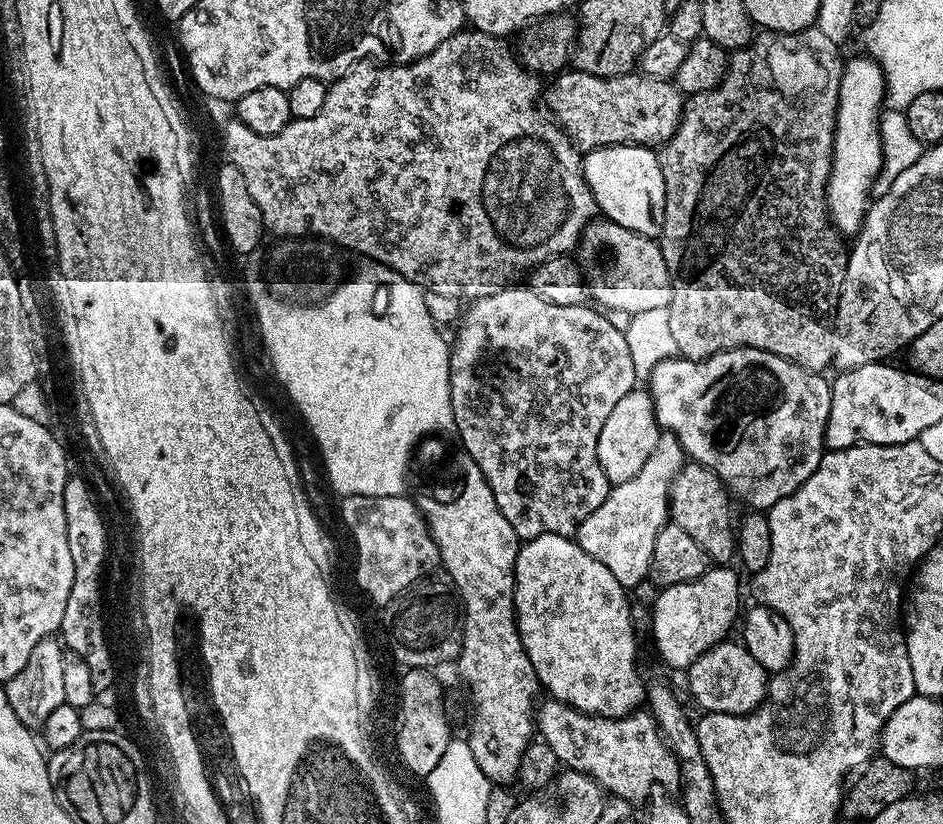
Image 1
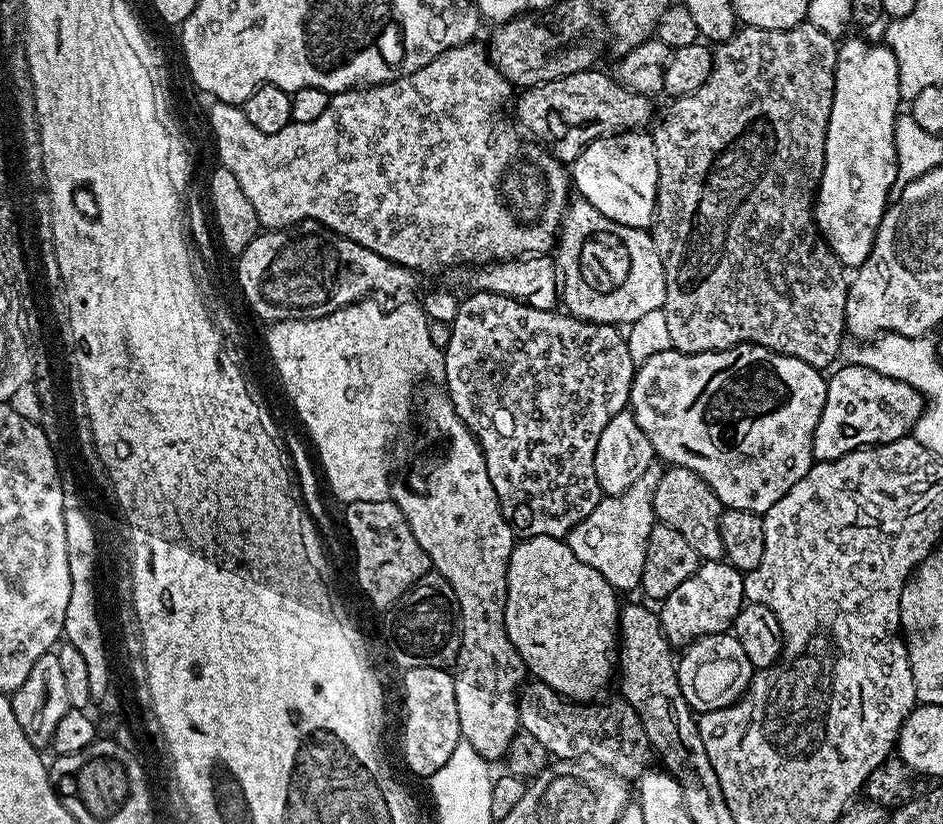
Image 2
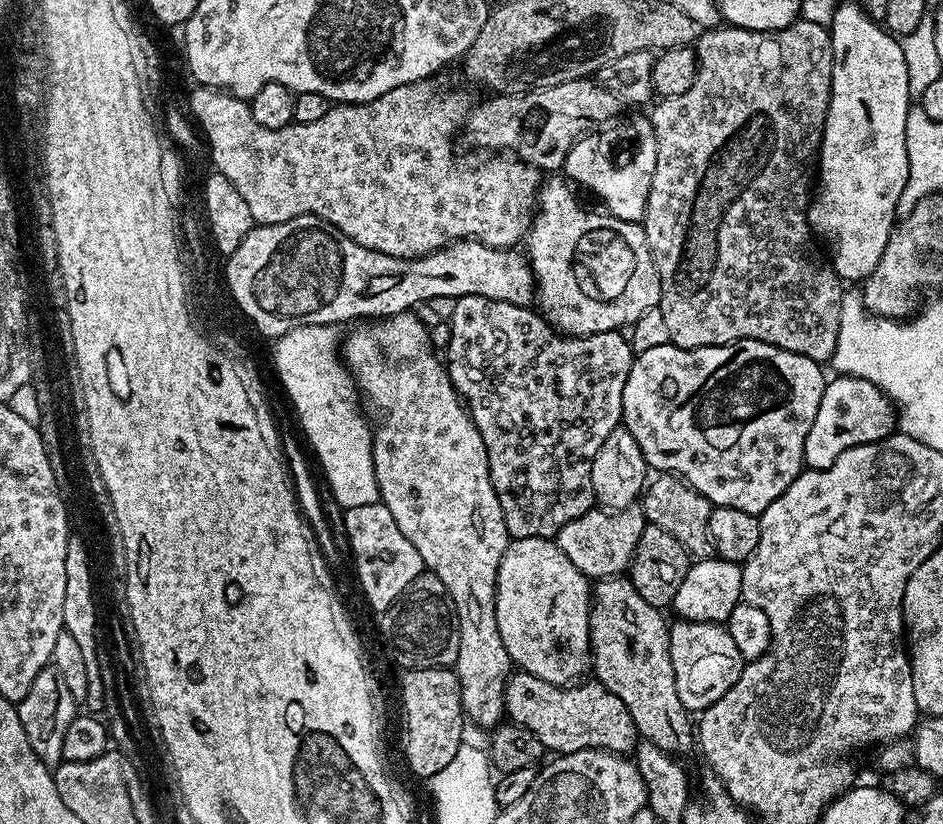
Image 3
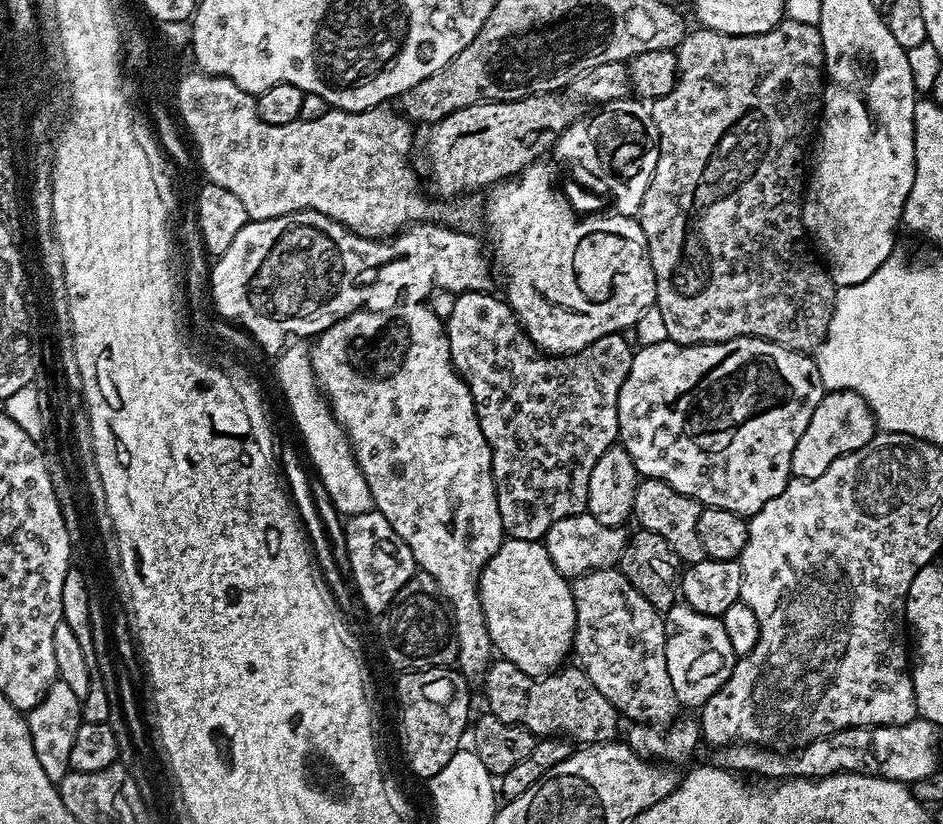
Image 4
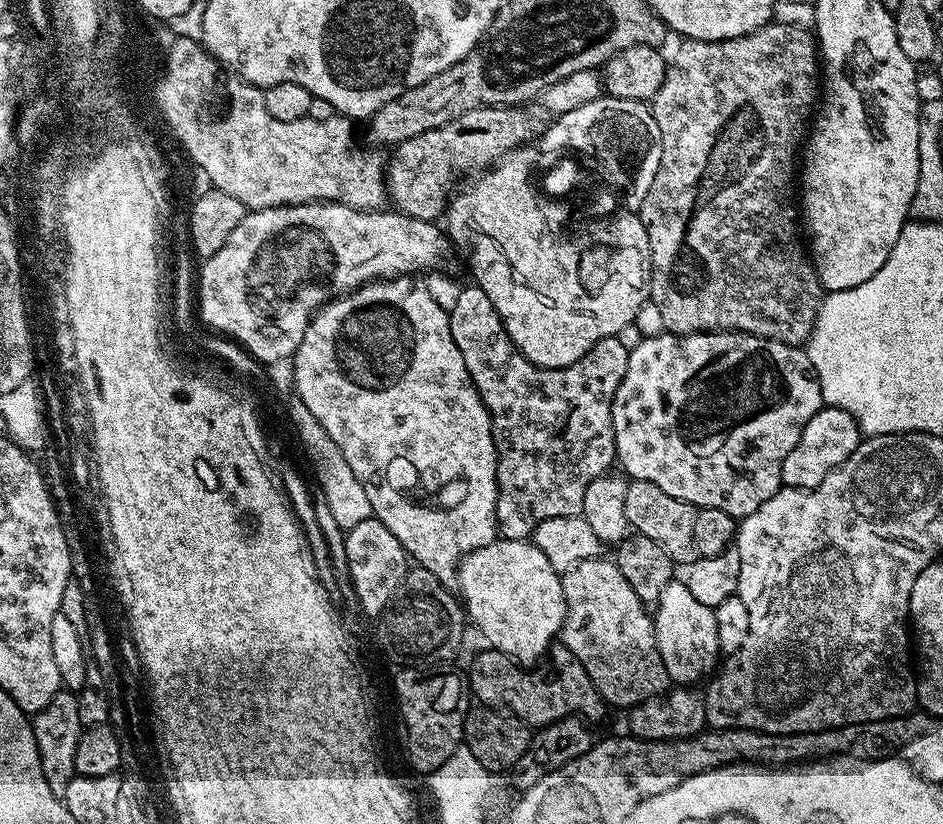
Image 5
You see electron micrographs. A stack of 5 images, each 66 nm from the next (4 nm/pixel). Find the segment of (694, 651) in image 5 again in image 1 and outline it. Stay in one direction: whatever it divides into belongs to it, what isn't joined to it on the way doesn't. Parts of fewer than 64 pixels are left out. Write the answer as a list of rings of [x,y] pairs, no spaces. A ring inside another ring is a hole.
[[[721,642],[704,652],[688,669],[688,688],[703,711],[714,713],[744,714],[759,708],[767,699],[769,673],[765,672],[743,643]]]

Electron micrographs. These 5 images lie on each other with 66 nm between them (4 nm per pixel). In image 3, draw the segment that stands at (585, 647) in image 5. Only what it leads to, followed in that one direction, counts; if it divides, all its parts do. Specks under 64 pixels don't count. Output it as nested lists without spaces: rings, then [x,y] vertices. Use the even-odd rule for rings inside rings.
[[[609,578],[606,580],[599,581],[595,585],[592,602],[590,605],[590,611],[588,614],[588,621],[590,622],[591,638],[592,638],[592,663],[591,667],[596,668],[595,679],[602,686],[606,686],[606,690],[610,690],[610,694],[618,694],[618,698],[622,698],[622,706],[626,706],[626,710],[630,710],[630,718],[634,718],[634,726],[636,727],[637,733],[643,739],[650,741],[654,746],[658,746],[658,750],[667,752],[669,756],[673,758],[684,758],[684,755],[688,751],[693,751],[694,748],[694,724],[688,721],[690,718],[690,712],[683,708],[682,701],[678,698],[677,686],[674,686],[674,666],[670,662],[670,642],[668,641],[670,635],[670,624],[669,621],[664,621],[665,613],[659,608],[650,606],[650,602],[646,602],[646,598],[642,598],[642,594],[638,594],[638,590],[634,590],[631,579],[628,578]]]

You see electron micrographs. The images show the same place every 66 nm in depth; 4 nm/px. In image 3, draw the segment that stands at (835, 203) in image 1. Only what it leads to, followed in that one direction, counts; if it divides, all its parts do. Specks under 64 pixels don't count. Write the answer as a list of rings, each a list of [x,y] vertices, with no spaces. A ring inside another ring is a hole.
[[[841,3],[832,19],[830,31],[832,93],[828,117],[824,123],[824,139],[820,142],[818,187],[808,205],[808,224],[822,241],[832,268],[841,281],[863,282],[878,266],[882,250],[886,250],[892,225],[897,221],[898,200],[906,193],[908,187],[906,118],[910,97],[906,58],[903,43],[891,31],[885,30],[877,21],[871,20],[862,11],[859,3]]]

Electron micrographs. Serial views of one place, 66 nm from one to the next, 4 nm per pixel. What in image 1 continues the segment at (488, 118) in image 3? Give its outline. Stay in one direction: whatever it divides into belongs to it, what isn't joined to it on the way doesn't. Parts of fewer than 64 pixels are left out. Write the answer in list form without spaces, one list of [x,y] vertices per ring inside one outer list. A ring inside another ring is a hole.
[[[565,70],[553,80],[556,81],[549,88],[547,85],[543,93],[543,103],[548,103],[547,111],[554,117],[555,123],[564,129],[568,139],[584,154],[595,148],[609,148],[611,144],[662,146],[678,131],[680,119],[684,117],[686,97],[672,80],[659,80],[643,74],[595,76],[575,70]]]

